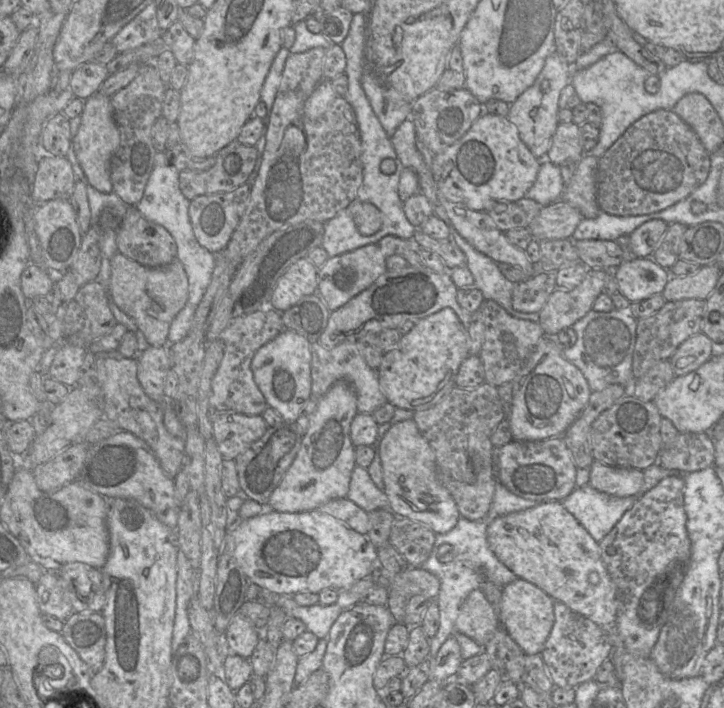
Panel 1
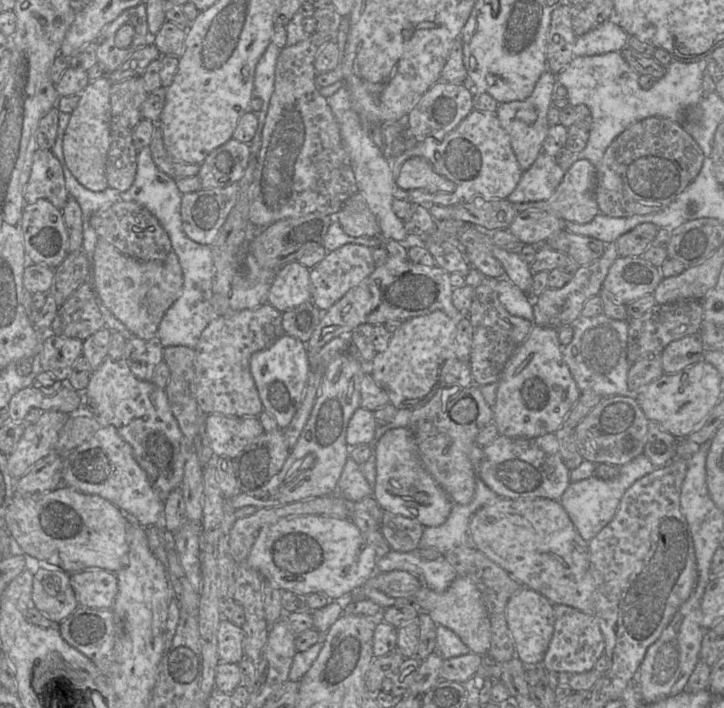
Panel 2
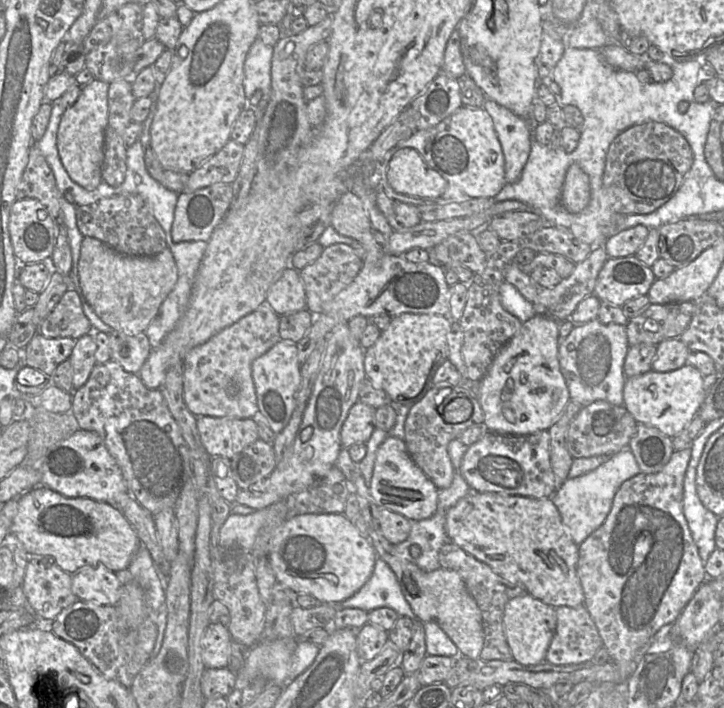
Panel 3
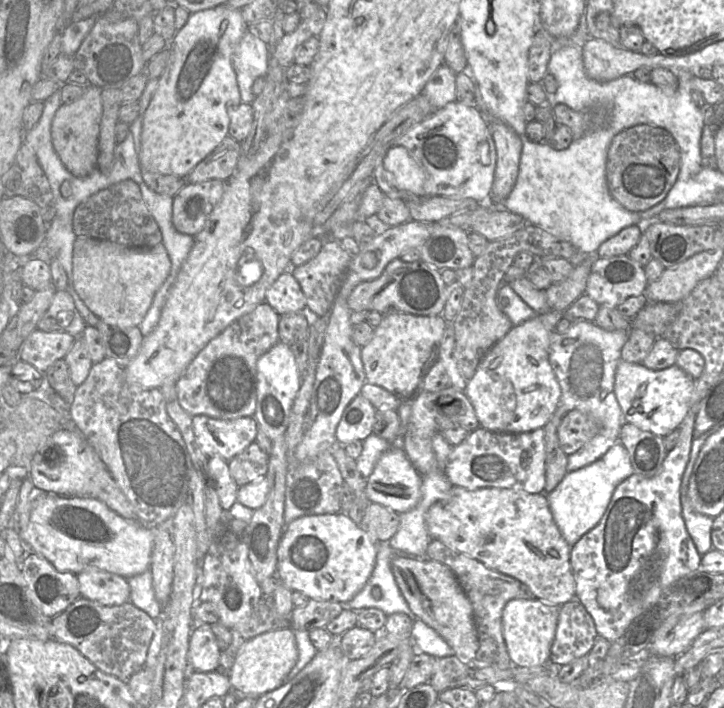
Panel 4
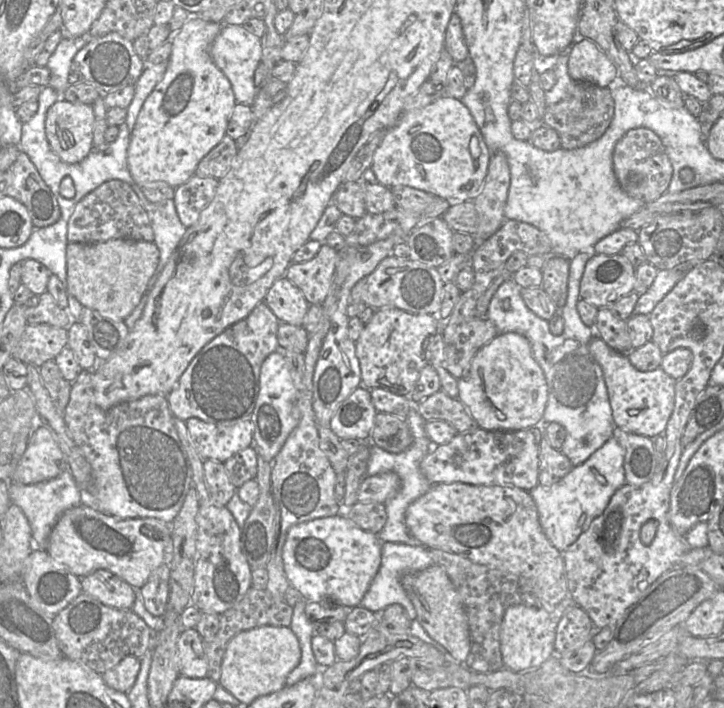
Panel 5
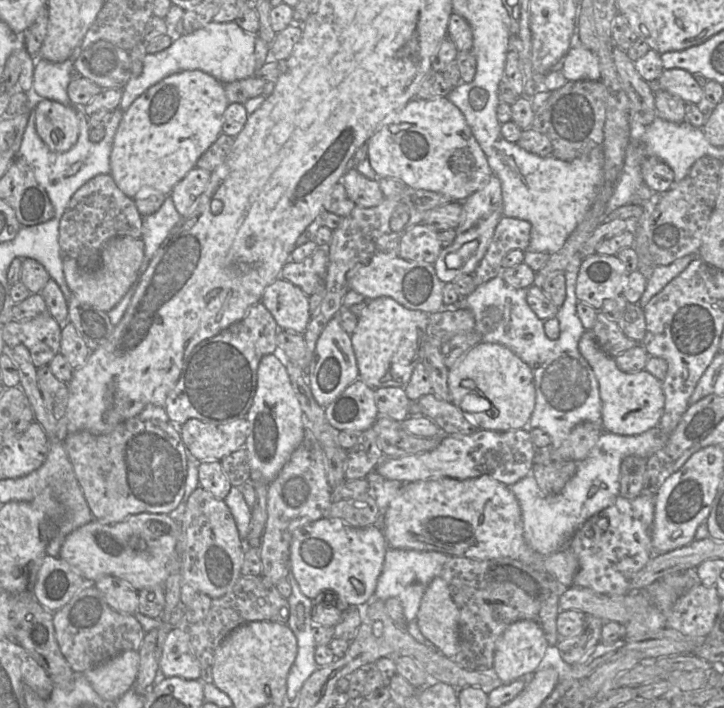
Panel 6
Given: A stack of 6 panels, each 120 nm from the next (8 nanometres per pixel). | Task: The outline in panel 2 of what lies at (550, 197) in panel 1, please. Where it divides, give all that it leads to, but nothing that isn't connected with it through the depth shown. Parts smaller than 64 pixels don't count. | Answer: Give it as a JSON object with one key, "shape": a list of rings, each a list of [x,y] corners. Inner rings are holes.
{"shape":[[[542,151],[532,166],[522,173],[516,188],[506,199],[512,203],[548,200],[562,182],[565,173],[554,157]]]}

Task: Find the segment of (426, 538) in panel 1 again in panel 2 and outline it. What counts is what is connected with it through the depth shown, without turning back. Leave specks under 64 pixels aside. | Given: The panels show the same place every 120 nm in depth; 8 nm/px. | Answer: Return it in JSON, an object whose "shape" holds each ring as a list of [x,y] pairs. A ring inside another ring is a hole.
{"shape":[[[385,512],[381,524],[381,531],[391,549],[403,553],[418,547],[423,530],[424,526],[417,520],[389,512]]]}

